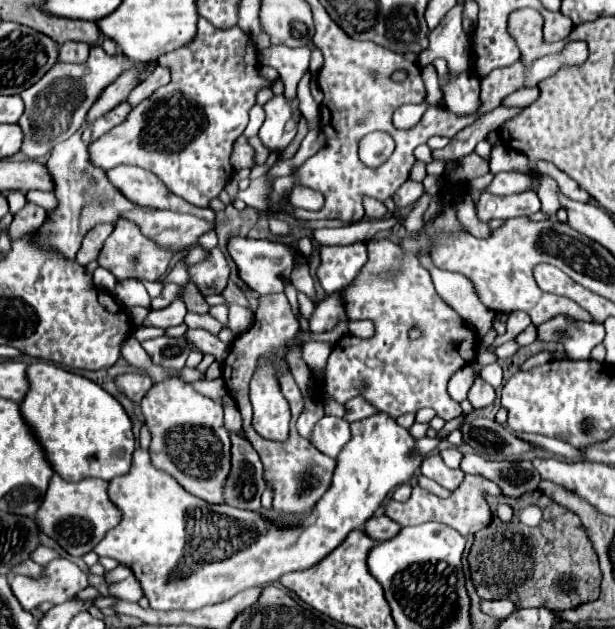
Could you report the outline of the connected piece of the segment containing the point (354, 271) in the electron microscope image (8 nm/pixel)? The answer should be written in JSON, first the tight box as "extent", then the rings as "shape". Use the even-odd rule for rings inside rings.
{"extent":[316,241,476,421],"shape":[[[362,241],[344,247],[320,246],[320,266],[316,271],[320,285],[326,293],[346,287],[348,315],[372,319],[376,333],[368,339],[344,335],[336,341],[326,367],[316,375],[316,397],[320,401],[334,399],[346,403],[352,397],[362,395],[376,409],[386,411],[394,419],[404,413],[416,413],[422,407],[434,409],[444,421],[460,417],[462,409],[450,399],[446,383],[452,373],[476,359],[476,333],[474,347],[468,349],[470,355],[466,353],[466,357],[462,357],[456,341],[464,339],[474,329],[470,329],[466,321],[436,293],[428,269],[424,269],[414,255],[400,253],[396,241],[370,241],[370,261],[366,261],[368,251]],[[356,277],[358,281],[352,283]],[[410,329],[420,329],[416,341],[408,339]]]}

